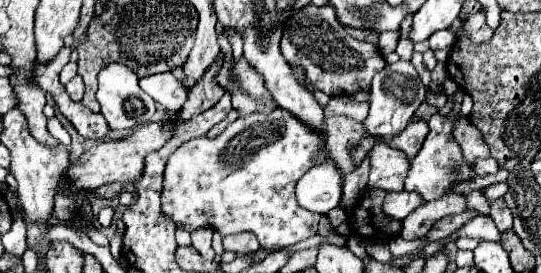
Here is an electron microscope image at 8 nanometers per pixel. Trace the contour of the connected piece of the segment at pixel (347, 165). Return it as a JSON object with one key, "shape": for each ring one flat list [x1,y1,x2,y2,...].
{"shape":[[327,117,327,151,339,165,343,173,353,173,357,169,353,159,353,149,367,137,361,123,345,117]]}

